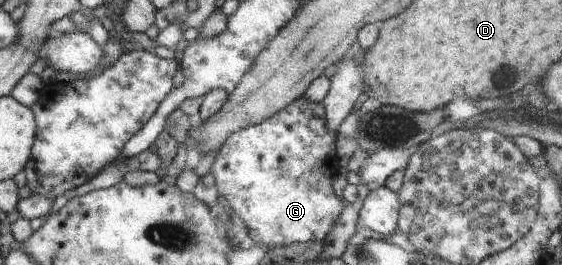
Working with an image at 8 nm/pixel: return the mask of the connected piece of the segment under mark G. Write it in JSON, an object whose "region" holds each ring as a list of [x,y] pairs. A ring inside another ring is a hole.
{"region":[[[298,98],[272,118],[230,134],[211,167],[219,195],[226,198],[233,213],[244,221],[251,236],[270,249],[324,240],[342,211],[342,201],[332,191],[334,175],[338,173],[336,136],[325,125],[325,104]]]}

